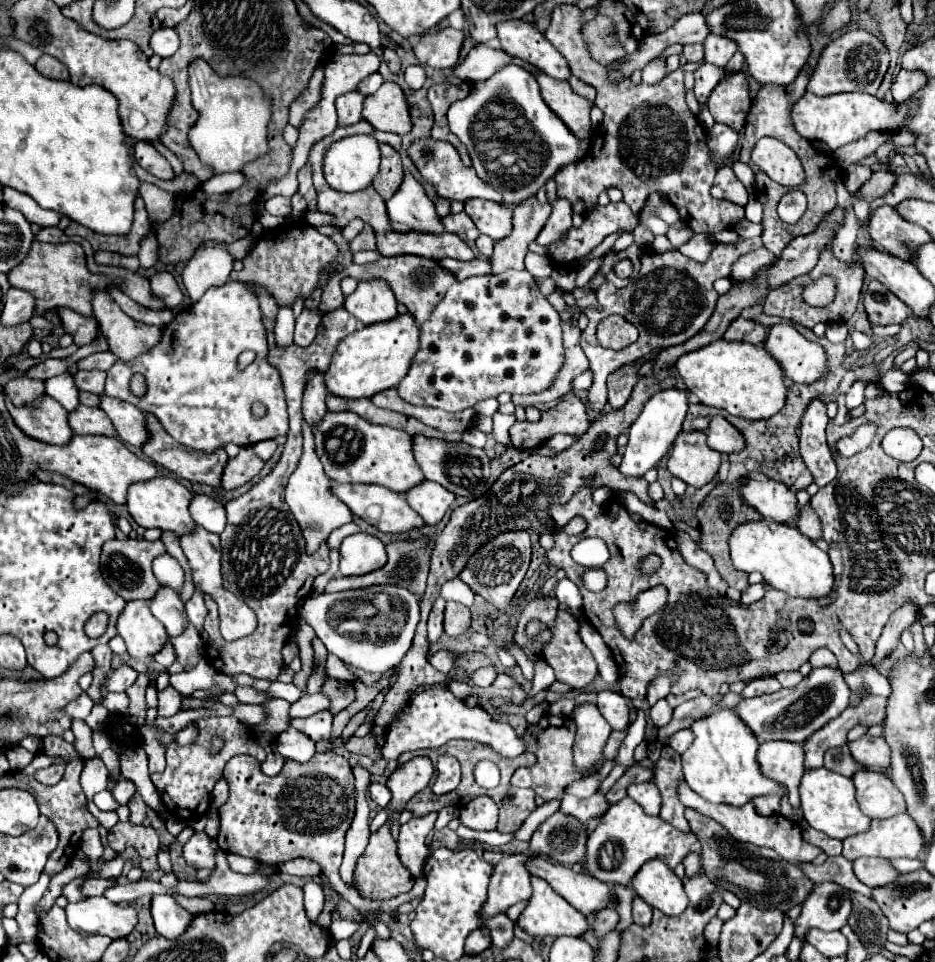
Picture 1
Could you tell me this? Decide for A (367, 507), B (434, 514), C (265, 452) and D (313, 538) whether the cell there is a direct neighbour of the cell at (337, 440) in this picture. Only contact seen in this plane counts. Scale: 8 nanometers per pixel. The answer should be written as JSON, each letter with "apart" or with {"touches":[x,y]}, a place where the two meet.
{"A":{"touches":[368,483]},"B":{"touches":[413,485]},"C":"apart","D":{"touches":[318,456]}}

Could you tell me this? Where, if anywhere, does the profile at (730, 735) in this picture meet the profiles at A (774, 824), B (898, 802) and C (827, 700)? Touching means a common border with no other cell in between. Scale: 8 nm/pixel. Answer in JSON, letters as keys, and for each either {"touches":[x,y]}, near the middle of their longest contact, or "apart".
{"A":{"touches":[710,799]},"B":"apart","C":{"touches":[747,725]}}

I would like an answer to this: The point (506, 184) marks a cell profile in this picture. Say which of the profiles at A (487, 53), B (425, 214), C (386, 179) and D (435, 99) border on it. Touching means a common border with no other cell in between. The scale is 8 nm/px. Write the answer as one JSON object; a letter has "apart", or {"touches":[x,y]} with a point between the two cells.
{"A":{"touches":[505,66]},"B":"apart","C":"apart","D":{"touches":[453,132]}}

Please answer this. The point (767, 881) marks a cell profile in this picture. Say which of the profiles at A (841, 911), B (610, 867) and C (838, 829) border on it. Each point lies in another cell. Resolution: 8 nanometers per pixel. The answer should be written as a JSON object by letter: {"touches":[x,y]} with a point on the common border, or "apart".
{"A":{"touches":[807,894]},"B":{"touches":[695,838]},"C":"apart"}

